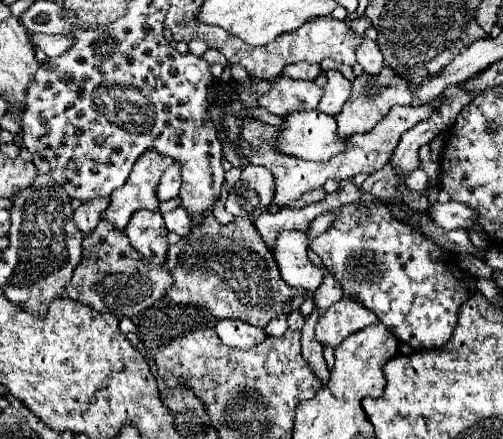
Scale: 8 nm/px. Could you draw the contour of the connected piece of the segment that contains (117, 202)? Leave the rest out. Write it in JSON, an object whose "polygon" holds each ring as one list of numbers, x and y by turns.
{"polygon":[[152,148,144,152,144,156,136,160,128,182,110,194,110,204,102,218,124,228,136,210,158,210,156,188,160,176,172,162,174,160,170,156,160,156,158,152,152,152]]}

